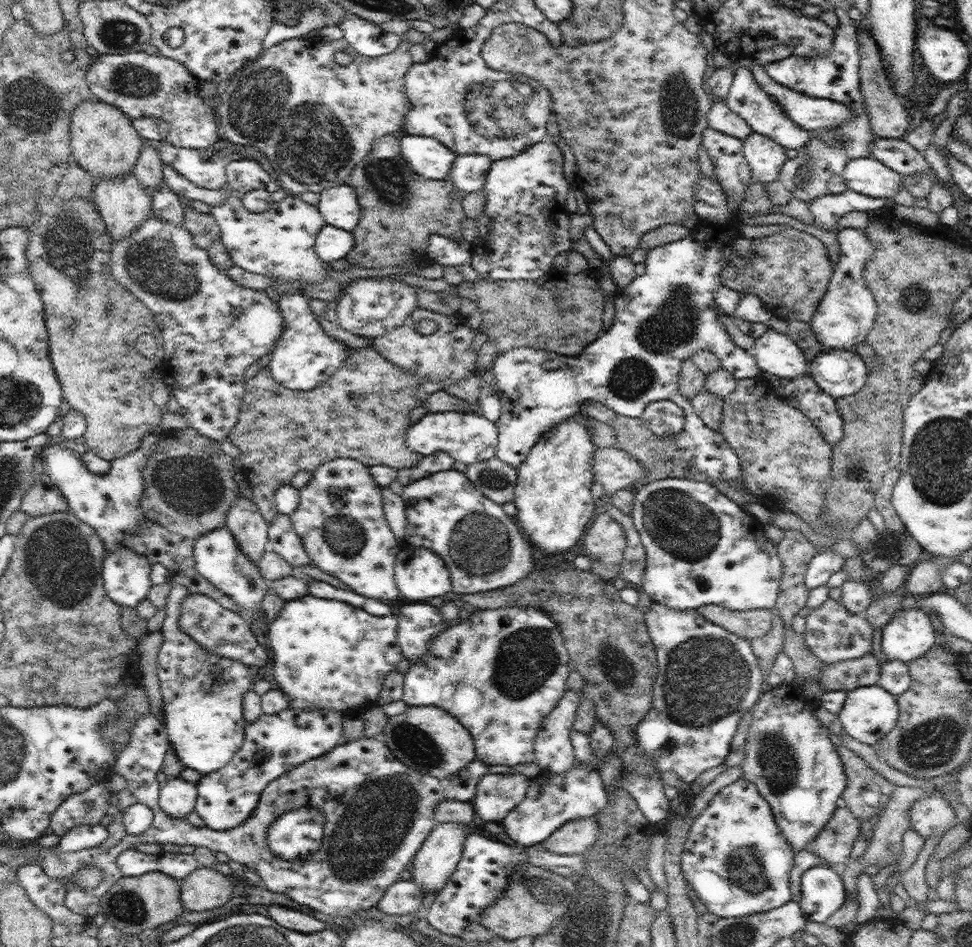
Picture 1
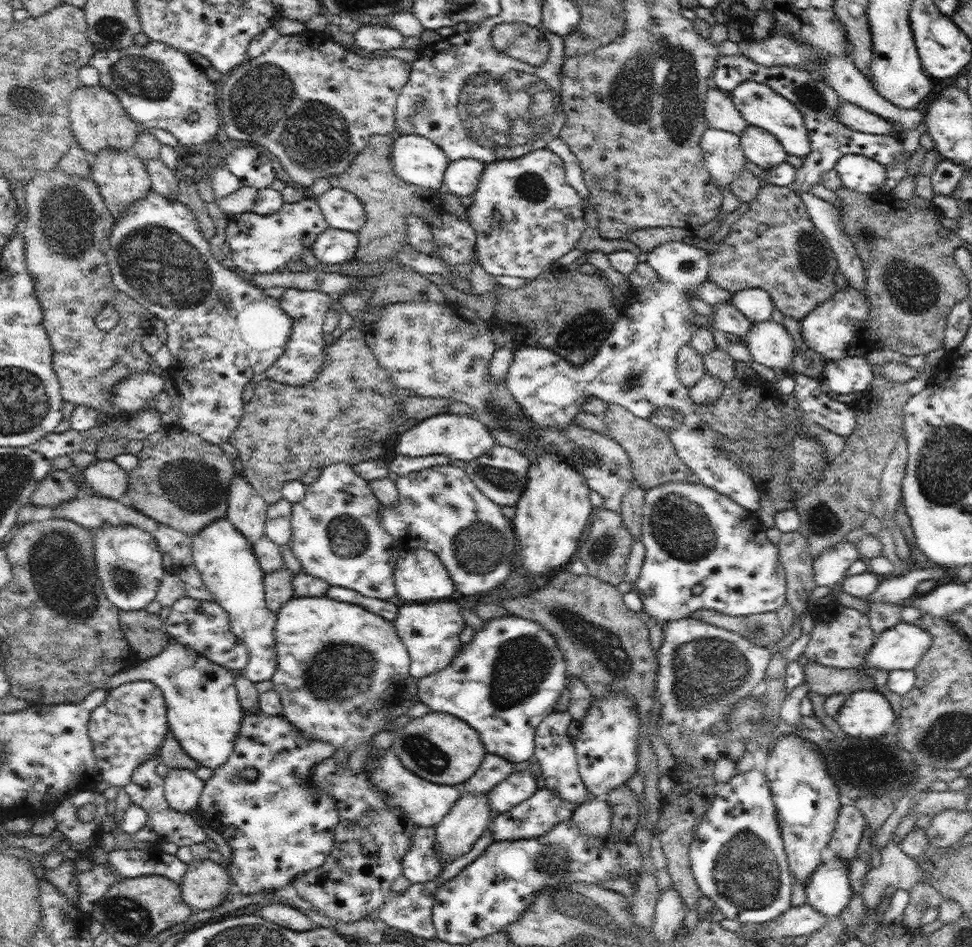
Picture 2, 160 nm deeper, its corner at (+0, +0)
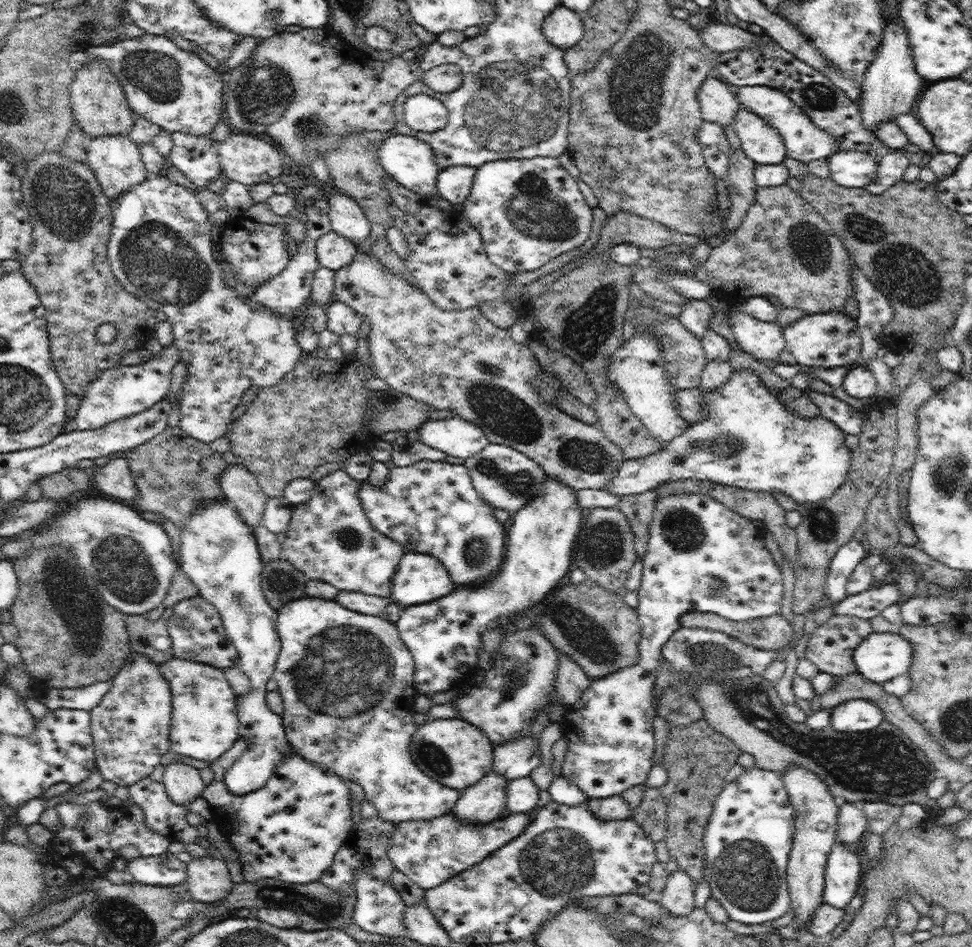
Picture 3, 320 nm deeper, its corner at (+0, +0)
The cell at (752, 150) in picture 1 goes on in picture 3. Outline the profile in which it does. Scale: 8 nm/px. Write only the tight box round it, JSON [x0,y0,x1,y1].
[733,104,787,164]

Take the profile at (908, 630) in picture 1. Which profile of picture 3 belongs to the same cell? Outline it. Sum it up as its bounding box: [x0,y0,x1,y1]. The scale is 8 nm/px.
[853,631,912,684]

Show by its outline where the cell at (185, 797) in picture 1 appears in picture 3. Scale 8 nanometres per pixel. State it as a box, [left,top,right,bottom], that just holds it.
[162,762,206,807]

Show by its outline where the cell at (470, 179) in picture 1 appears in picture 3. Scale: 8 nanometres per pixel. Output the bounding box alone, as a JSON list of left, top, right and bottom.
[437,166,476,204]

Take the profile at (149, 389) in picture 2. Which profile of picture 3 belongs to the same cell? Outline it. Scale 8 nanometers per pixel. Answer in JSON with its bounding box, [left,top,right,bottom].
[73,345,180,430]

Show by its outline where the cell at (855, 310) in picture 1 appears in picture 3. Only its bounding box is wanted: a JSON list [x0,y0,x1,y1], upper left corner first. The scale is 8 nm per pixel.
[784,310,863,369]

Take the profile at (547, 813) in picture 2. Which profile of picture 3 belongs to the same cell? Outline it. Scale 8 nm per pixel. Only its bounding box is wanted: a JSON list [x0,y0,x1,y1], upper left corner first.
[388,812,535,889]

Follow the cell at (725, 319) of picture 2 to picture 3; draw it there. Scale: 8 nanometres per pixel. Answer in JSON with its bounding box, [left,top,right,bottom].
[679,299,713,338]

